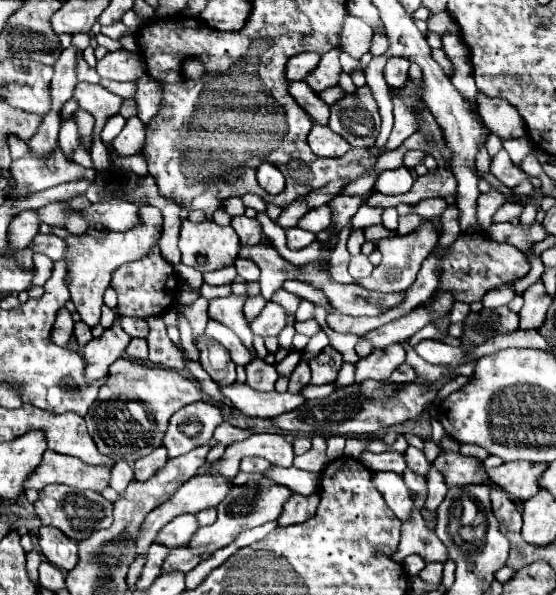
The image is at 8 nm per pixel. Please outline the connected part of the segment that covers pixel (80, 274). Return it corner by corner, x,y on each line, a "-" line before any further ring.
142,204
140,212
138,212
138,224
126,232
108,232
106,238
102,238
102,240
96,240
92,236
64,238
68,244
68,254
66,254
66,260
70,262
68,272
72,276
70,294
72,294
72,302
78,310
82,322
86,322
90,328
100,322
102,296
112,280
112,272
116,268
120,268
122,264
146,258
150,254
152,246
158,244
160,230
162,230
162,212
156,210
156,206

